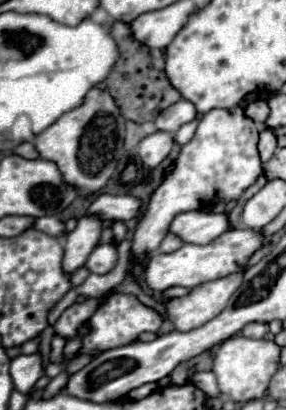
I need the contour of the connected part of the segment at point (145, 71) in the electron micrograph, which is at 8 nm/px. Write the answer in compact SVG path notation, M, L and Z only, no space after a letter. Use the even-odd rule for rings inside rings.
M123 21L113 23L111 35L121 51L121 59L117 59L113 71L109 73L109 79L105 79L107 91L113 95L117 107L121 107L121 115L125 115L125 119L135 121L135 123L155 121L157 115L165 107L169 107L181 99L179 91L169 83L169 77L165 75L163 51L137 43L137 39L133 39L129 23L123 23Z

